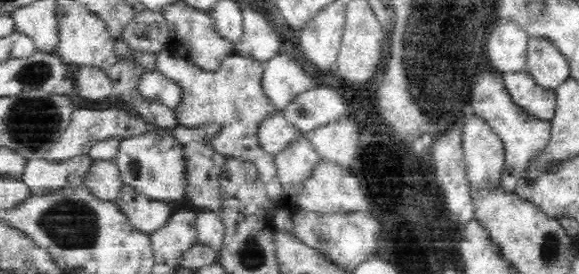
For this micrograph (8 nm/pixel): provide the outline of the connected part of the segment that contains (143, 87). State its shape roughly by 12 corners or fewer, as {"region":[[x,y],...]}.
{"region":[[158,70],[137,79],[143,99],[173,108],[179,87]]}

